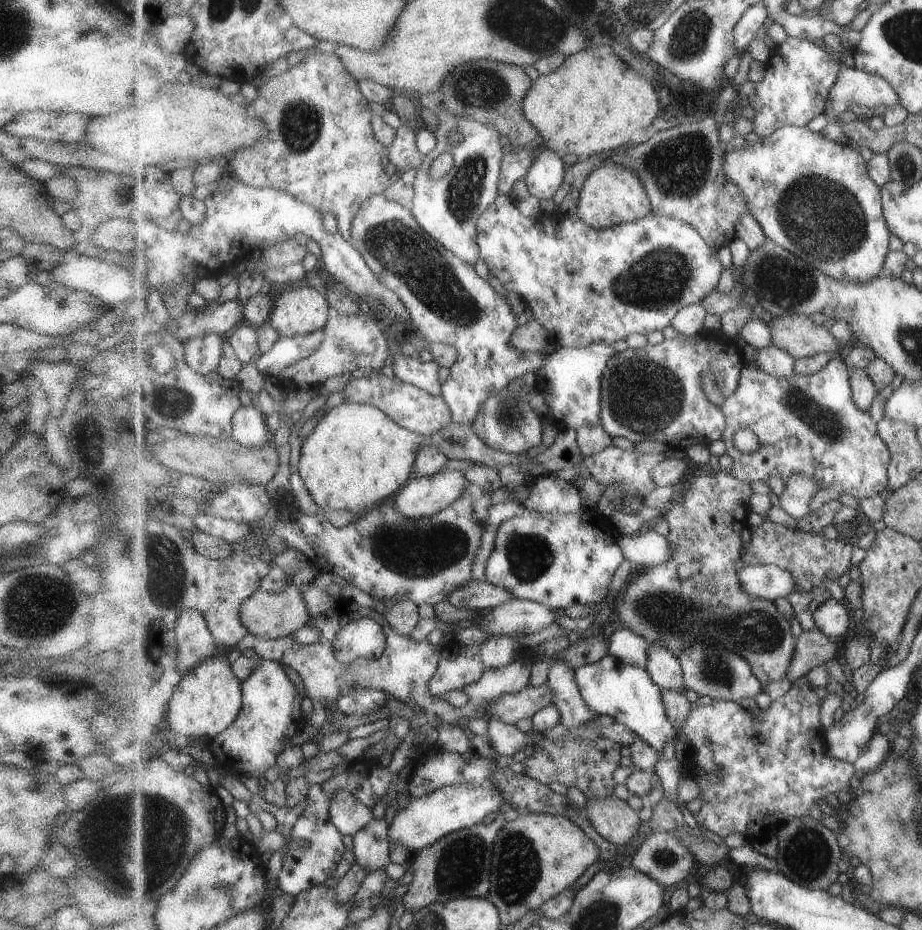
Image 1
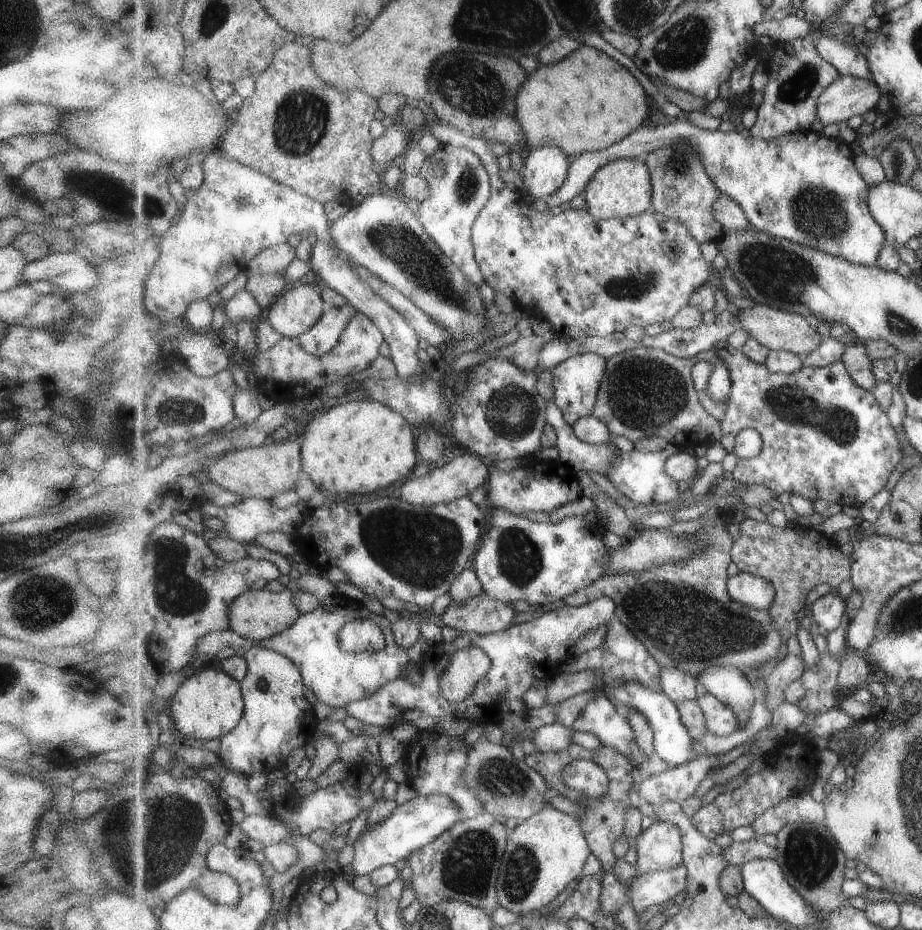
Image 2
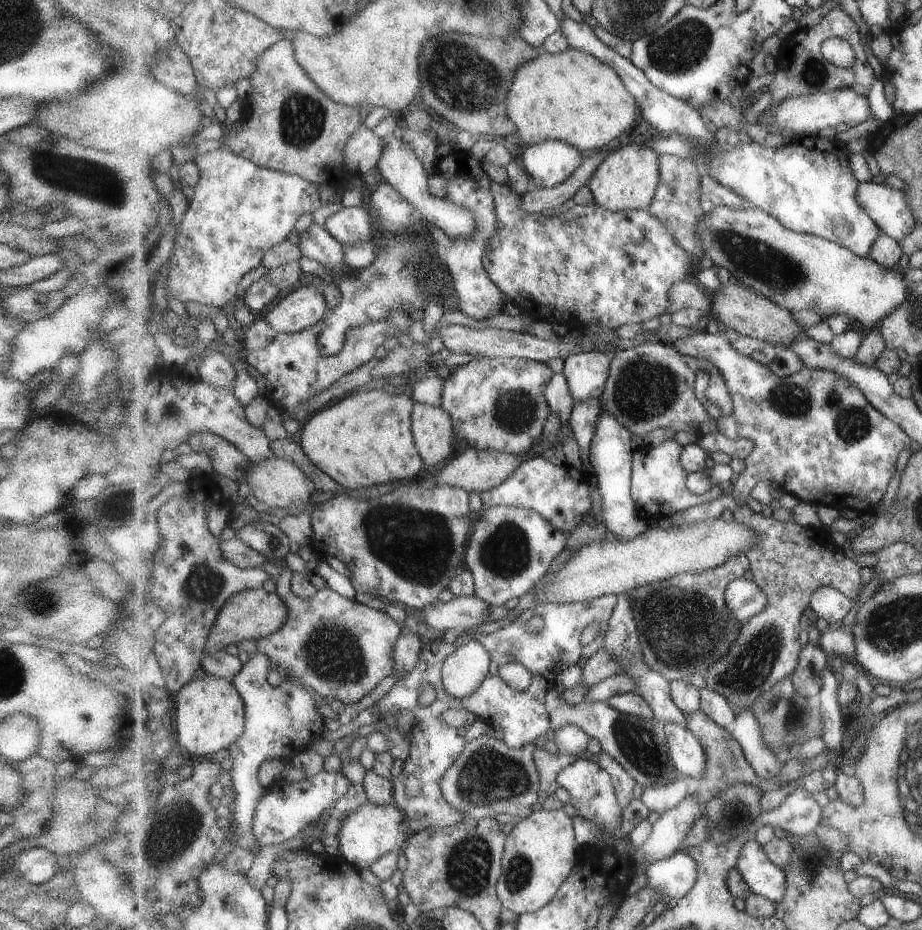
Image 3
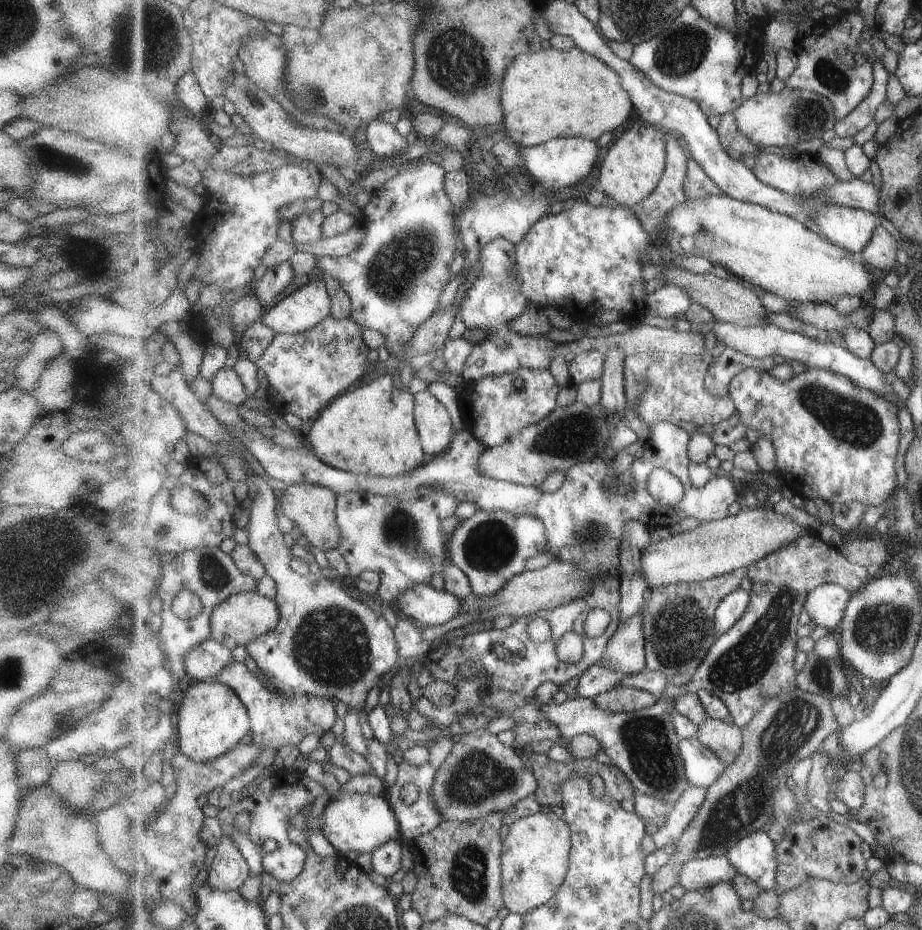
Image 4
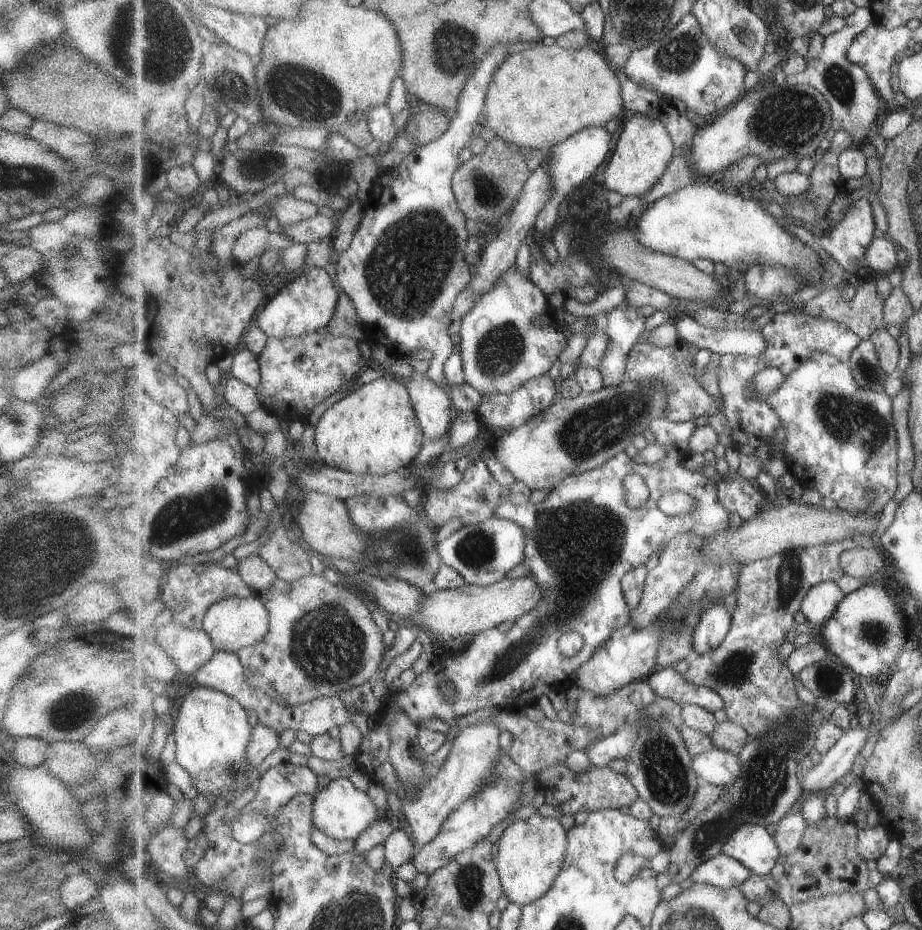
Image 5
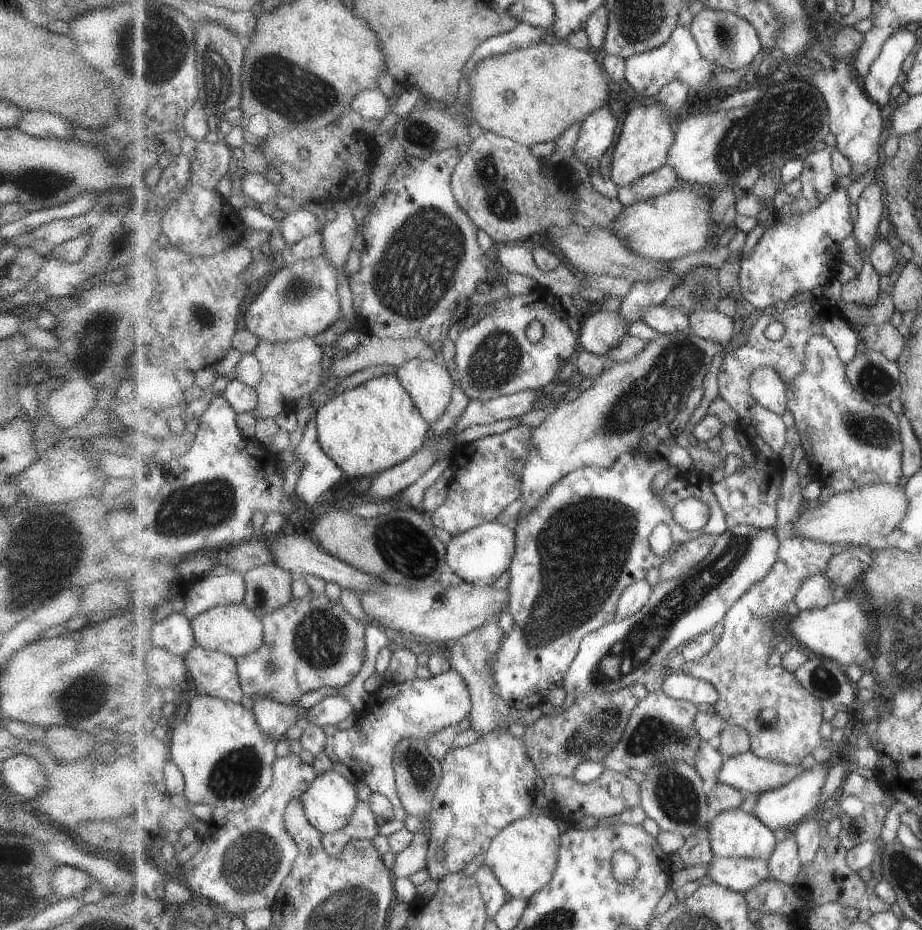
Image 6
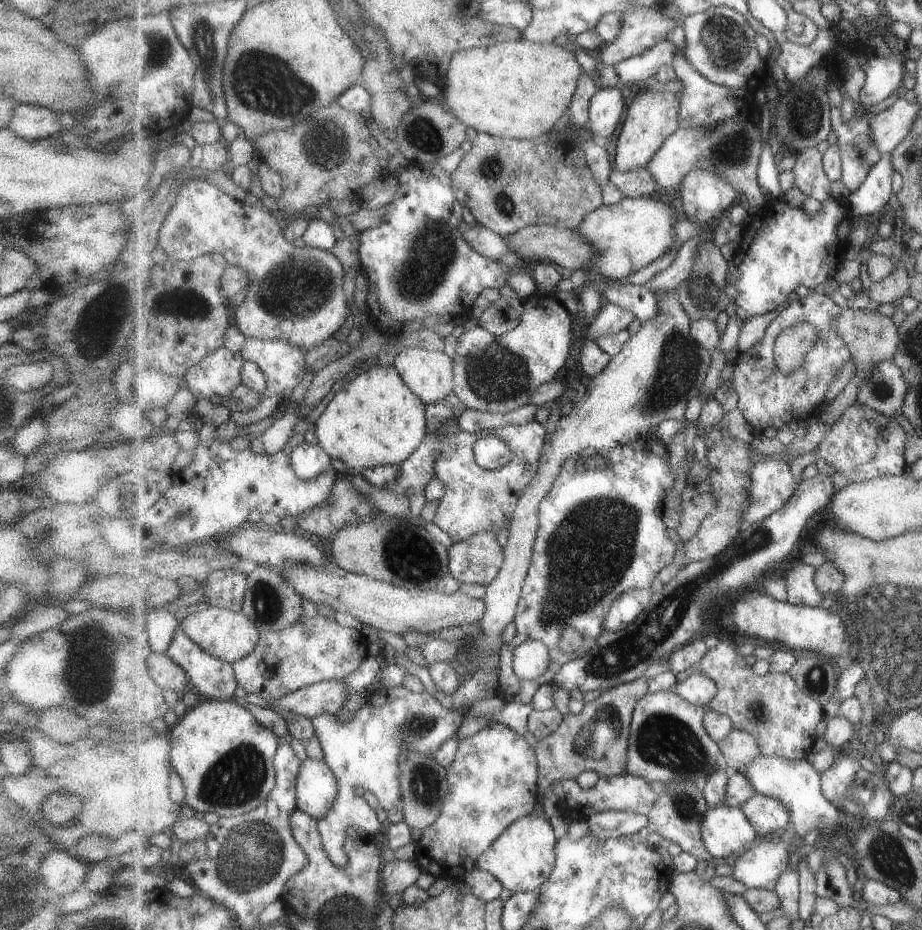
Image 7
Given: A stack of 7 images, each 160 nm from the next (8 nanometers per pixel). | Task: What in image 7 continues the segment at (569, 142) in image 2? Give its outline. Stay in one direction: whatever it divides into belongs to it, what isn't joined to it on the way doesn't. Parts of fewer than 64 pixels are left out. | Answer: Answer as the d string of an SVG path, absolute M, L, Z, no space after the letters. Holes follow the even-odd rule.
M527 39L503 41L496 45L455 53L446 79L440 82L443 88L440 100L455 116L468 127L475 128L478 133L491 133L510 139L532 139L557 128L558 122L570 107L582 72L574 47L531 42Z

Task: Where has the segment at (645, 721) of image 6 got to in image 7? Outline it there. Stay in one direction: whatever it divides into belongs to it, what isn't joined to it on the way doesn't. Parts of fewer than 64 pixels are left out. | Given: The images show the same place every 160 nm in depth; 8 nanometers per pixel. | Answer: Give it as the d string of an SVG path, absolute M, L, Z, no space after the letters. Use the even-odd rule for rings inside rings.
M673 688L647 693L637 701L626 772L649 782L688 782L703 789L722 763L722 748L706 731L705 708L681 698Z

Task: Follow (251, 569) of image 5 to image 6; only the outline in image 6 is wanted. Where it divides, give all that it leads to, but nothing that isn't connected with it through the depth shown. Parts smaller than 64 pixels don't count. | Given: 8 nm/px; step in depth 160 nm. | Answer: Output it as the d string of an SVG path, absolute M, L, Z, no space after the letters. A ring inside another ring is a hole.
M276 563L263 564L244 574L247 584L247 604L259 618L269 616L273 610L285 606L293 599L291 586L297 578Z

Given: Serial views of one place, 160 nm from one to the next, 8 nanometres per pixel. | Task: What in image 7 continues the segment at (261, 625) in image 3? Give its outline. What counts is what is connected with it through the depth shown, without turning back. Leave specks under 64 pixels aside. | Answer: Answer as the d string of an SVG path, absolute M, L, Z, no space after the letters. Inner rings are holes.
M213 605L188 614L181 620L180 626L193 642L203 647L203 650L230 663L241 661L242 658L250 655L256 649L261 633L242 610L235 612Z

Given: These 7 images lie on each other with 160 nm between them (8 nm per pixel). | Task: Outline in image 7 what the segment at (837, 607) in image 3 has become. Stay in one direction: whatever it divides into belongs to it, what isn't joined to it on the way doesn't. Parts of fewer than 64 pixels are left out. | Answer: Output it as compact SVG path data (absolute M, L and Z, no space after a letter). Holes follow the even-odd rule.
M793 561L786 574L784 574L784 584L786 587L786 600L794 605L817 606L823 598L818 591L814 576L816 568Z

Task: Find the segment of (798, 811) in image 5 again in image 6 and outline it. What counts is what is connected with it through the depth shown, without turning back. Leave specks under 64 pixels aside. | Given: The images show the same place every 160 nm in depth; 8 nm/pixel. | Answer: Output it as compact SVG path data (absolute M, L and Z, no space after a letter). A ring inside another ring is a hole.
M793 830L787 831L785 838L775 847L769 862L770 878L775 878L792 887L795 886L797 876L803 867L796 842Z

